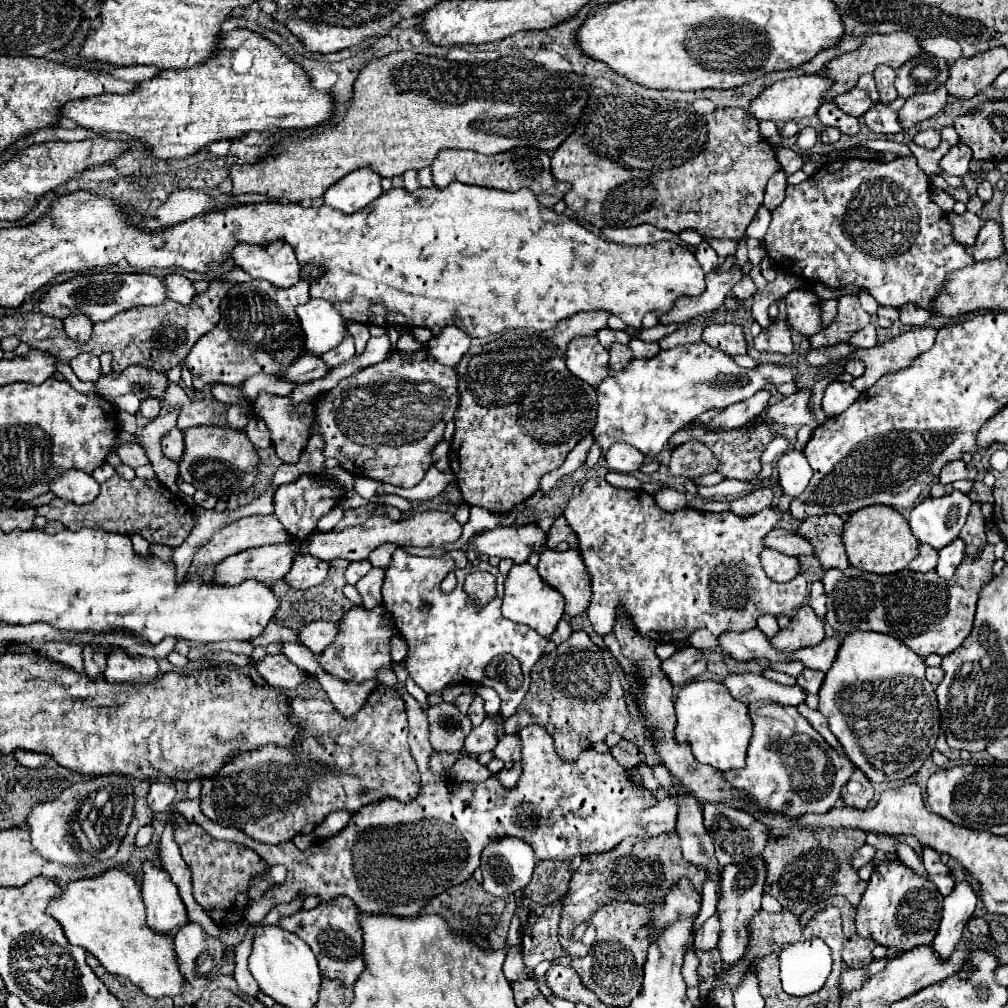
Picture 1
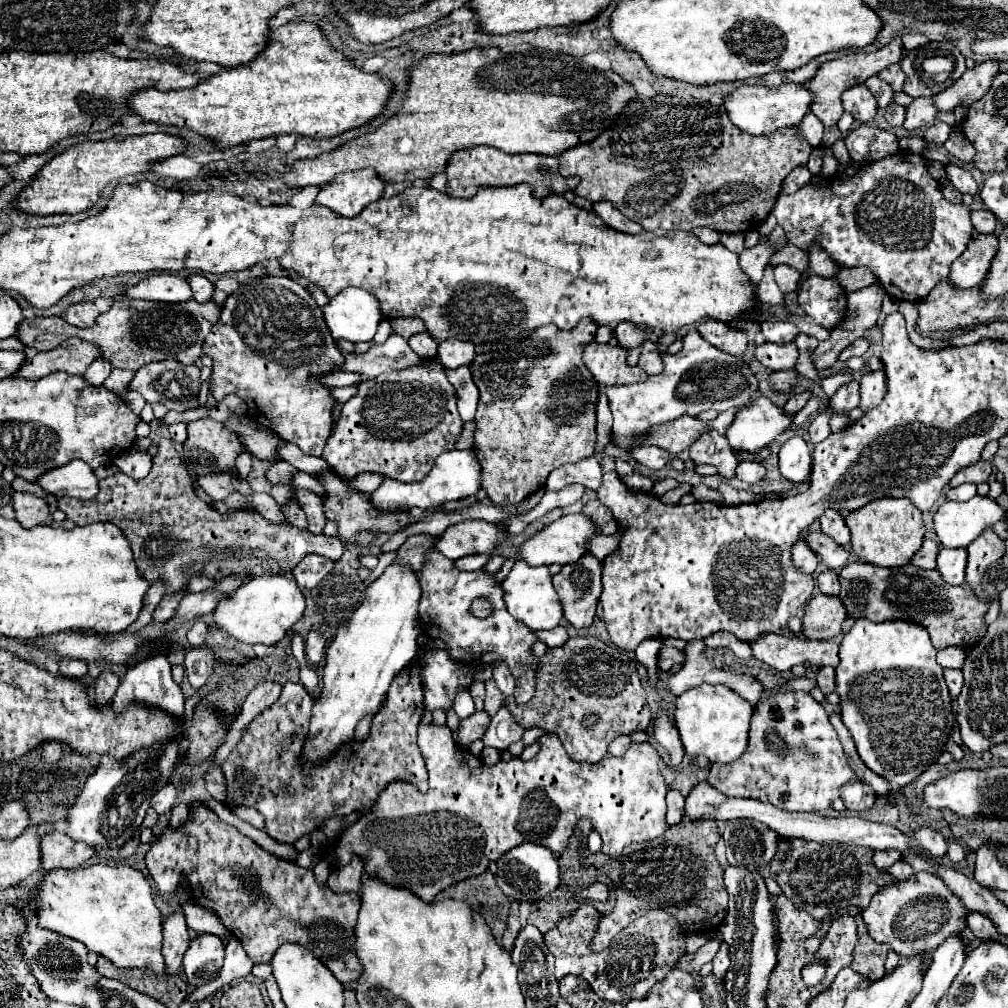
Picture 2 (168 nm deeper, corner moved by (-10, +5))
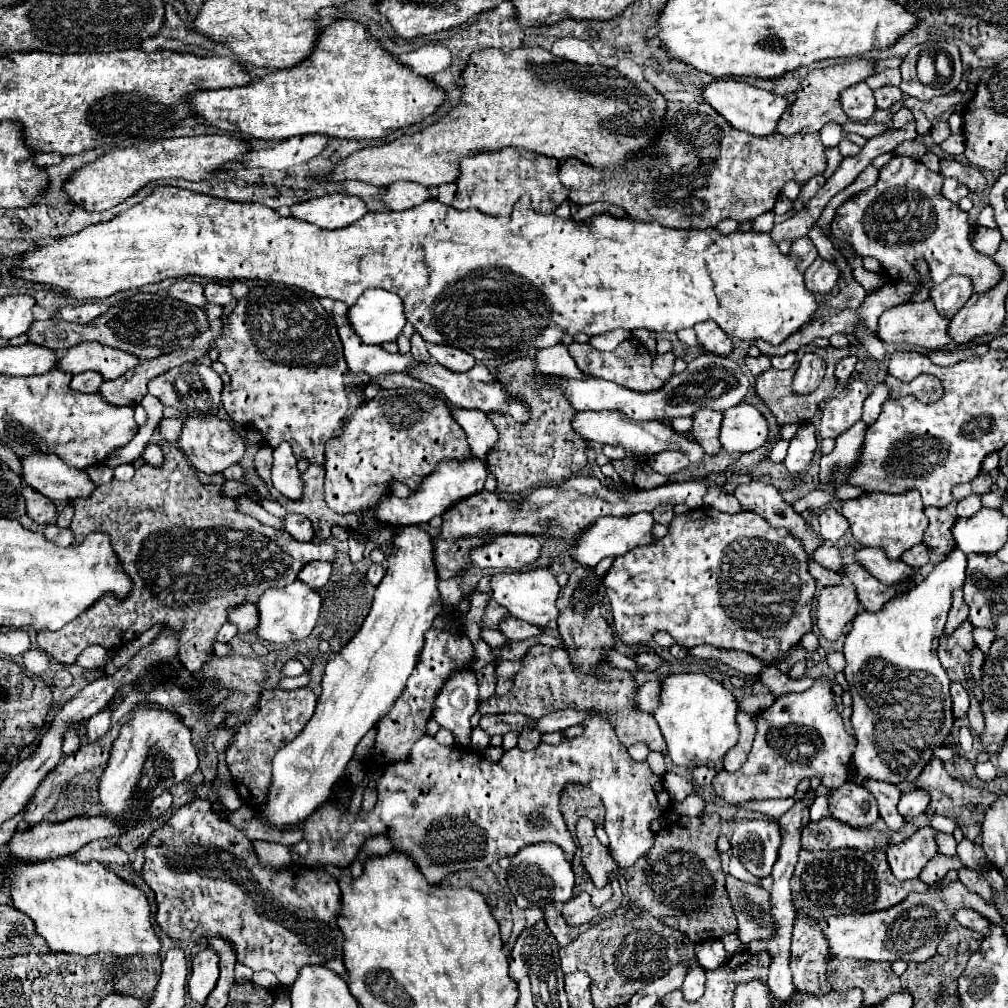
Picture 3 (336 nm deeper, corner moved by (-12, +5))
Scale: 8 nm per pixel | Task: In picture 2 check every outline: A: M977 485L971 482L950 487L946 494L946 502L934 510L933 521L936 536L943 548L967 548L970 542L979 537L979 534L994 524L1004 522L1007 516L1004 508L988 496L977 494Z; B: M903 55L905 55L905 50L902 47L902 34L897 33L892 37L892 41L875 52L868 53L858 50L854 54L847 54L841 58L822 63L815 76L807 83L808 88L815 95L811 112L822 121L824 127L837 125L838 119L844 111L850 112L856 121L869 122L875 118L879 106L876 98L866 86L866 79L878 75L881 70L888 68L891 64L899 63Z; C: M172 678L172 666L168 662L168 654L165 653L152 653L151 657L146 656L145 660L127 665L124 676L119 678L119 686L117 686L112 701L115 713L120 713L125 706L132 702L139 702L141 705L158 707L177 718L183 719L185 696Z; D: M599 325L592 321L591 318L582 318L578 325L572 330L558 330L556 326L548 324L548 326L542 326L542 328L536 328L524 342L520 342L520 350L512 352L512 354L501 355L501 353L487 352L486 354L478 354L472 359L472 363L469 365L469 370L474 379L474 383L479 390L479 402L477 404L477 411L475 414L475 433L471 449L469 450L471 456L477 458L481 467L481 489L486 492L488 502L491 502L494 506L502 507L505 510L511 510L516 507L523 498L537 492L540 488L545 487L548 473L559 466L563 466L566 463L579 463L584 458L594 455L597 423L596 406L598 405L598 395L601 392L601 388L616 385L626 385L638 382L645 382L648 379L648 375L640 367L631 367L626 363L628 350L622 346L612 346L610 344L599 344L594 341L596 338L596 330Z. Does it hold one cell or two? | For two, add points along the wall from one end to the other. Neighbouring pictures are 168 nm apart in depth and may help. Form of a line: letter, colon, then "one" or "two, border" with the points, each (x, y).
A: two, border (976, 494), (963, 501), (948, 500)
B: two, border (865, 83), (857, 83), (849, 87), (840, 96), (844, 110)
C: one
D: two, border (593, 341), (583, 349), (581, 360), (600, 388)

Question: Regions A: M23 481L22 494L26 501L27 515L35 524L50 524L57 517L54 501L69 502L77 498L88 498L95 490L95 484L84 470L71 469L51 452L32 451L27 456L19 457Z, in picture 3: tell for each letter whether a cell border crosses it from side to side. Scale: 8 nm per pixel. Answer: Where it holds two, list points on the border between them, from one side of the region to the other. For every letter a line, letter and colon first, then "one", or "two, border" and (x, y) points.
A: two, border (24, 484), (30, 485), (53, 501)

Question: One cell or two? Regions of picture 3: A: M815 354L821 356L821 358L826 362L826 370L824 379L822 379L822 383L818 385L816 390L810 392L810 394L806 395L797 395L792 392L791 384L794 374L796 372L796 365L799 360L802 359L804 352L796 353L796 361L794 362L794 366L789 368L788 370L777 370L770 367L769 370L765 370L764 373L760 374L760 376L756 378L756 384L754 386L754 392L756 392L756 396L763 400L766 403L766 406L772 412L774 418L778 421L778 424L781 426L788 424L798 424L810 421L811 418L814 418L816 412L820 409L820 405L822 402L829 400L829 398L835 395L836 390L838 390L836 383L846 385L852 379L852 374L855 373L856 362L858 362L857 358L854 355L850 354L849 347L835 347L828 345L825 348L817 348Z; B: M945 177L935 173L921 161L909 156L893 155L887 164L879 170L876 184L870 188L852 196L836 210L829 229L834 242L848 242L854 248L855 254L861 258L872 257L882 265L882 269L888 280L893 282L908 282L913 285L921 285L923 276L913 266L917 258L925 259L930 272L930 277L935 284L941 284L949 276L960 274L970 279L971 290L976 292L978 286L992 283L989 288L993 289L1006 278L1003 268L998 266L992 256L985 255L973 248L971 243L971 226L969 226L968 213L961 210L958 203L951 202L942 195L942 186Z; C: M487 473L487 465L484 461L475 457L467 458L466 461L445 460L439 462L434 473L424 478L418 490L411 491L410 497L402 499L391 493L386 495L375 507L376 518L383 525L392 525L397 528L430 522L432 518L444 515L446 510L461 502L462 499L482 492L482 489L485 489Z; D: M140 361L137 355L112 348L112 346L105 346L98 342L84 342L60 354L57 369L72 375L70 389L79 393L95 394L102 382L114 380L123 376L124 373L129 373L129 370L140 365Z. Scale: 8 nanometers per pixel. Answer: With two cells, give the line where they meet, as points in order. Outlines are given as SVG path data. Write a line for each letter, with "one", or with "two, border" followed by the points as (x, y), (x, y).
A: two, border (850, 355), (842, 357), (835, 365), (834, 377), (837, 381)
B: one
C: one
D: two, border (72, 375), (81, 371), (92, 370), (105, 380)

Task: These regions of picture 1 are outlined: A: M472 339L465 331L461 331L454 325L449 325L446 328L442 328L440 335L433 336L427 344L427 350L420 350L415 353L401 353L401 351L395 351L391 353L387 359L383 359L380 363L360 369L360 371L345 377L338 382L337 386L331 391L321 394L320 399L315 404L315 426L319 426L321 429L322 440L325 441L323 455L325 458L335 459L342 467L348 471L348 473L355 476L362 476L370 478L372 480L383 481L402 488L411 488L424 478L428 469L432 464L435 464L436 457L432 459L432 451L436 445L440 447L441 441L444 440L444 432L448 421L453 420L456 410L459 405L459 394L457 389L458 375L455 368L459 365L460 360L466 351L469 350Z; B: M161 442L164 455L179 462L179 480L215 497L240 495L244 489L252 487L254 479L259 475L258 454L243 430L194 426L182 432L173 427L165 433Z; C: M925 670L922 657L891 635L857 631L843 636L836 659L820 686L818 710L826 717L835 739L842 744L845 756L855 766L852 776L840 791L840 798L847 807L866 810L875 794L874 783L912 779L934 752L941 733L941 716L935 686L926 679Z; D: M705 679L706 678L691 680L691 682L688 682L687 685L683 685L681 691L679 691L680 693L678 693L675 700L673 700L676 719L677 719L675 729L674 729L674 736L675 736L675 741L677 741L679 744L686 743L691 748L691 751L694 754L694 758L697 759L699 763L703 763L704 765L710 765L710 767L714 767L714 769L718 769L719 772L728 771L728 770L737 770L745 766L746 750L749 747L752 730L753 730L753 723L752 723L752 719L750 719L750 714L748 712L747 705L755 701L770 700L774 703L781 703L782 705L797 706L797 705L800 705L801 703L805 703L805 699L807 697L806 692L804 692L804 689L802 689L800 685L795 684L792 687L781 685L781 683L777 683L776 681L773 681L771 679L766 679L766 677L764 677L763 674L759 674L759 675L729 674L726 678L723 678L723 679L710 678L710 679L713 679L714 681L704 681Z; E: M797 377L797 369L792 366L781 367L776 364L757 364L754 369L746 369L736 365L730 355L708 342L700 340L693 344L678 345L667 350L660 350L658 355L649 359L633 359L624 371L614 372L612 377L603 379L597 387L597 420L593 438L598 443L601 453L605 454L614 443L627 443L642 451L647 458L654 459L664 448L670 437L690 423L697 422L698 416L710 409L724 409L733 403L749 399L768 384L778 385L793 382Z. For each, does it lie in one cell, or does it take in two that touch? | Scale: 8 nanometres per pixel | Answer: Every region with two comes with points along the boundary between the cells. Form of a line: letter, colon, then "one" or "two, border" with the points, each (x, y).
A: two, border (427, 350), (436, 361), (454, 368)
B: two, border (183, 432), (183, 452), (179, 462)
C: two, border (855, 768), (864, 775), (873, 783)
D: two, border (720, 679), (721, 684), (746, 706)
E: one

